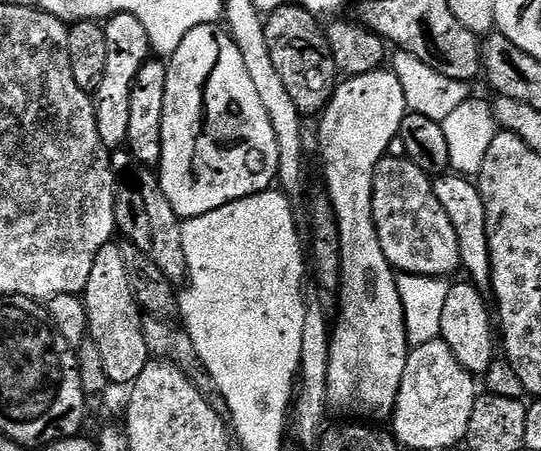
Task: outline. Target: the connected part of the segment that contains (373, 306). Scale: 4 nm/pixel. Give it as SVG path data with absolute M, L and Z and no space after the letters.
M380 67L376 71L372 71L368 75L360 75L359 77L346 77L335 88L329 105L322 110L320 114L320 122L316 125L318 134L318 149L322 153L322 165L326 168L326 189L325 192L330 198L330 202L334 204L334 214L338 220L338 230L340 231L340 259L342 260L342 286L338 292L338 311L336 320L332 325L332 336L330 339L331 359L328 363L328 381L327 381L327 406L331 410L334 409L338 413L343 413L346 419L365 419L370 423L382 423L385 419L393 418L394 408L396 407L396 395L400 391L400 379L404 379L404 367L406 366L406 355L408 352L408 338L406 336L406 316L404 315L404 307L400 299L400 291L398 290L398 277L396 271L388 263L387 257L384 256L384 247L380 247L380 235L376 235L376 219L372 219L372 187L374 186L374 172L383 157L387 156L389 144L392 139L398 137L400 131L400 123L406 117L408 110L406 108L404 90L401 86L400 79L386 67Z

